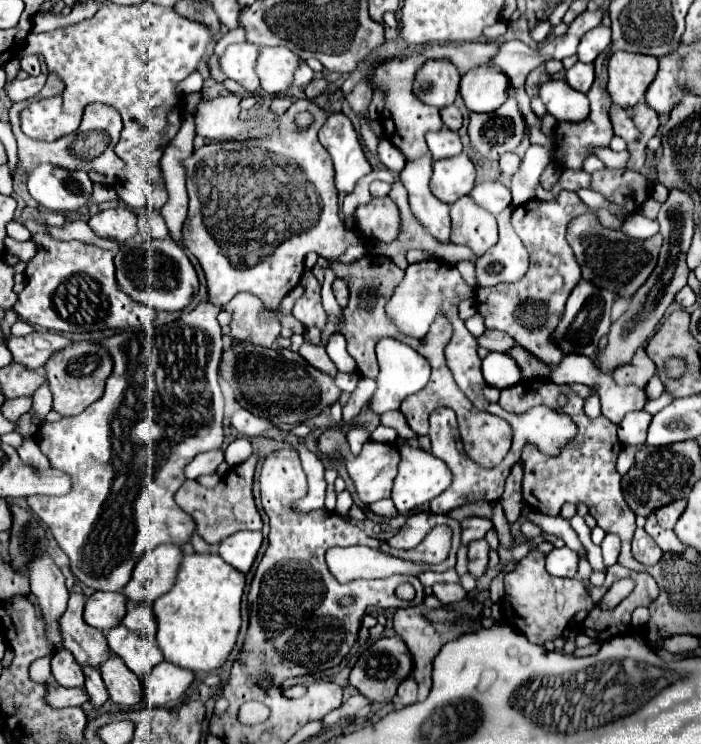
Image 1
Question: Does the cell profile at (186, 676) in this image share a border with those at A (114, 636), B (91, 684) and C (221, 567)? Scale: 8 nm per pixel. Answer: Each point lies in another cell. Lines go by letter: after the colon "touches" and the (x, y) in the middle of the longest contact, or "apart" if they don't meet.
A: touches (152, 667)
B: apart
C: touches (181, 666)

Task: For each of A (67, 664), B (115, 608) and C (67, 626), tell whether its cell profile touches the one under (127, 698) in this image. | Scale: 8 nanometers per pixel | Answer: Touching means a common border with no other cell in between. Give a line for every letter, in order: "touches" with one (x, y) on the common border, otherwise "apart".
A: apart
B: apart
C: touches (103, 661)

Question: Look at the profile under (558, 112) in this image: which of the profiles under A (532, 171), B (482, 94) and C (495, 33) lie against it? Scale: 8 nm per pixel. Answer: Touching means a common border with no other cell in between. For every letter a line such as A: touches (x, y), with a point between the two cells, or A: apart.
A: apart
B: apart
C: apart

